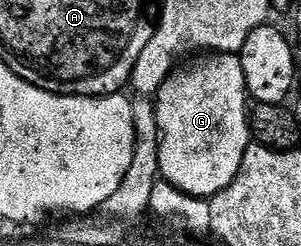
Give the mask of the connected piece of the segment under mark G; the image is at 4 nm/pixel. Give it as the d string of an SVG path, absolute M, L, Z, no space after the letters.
M205 52L189 61L178 65L155 95L157 127L161 133L157 141L160 177L174 189L193 198L212 200L219 192L223 192L223 188L233 183L251 144L243 64L237 54L220 52Z

